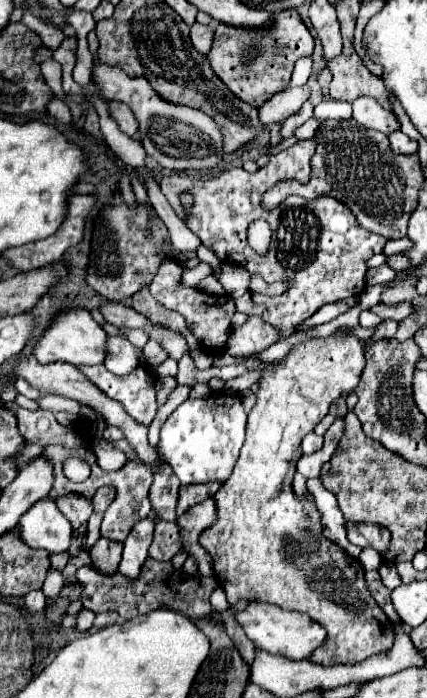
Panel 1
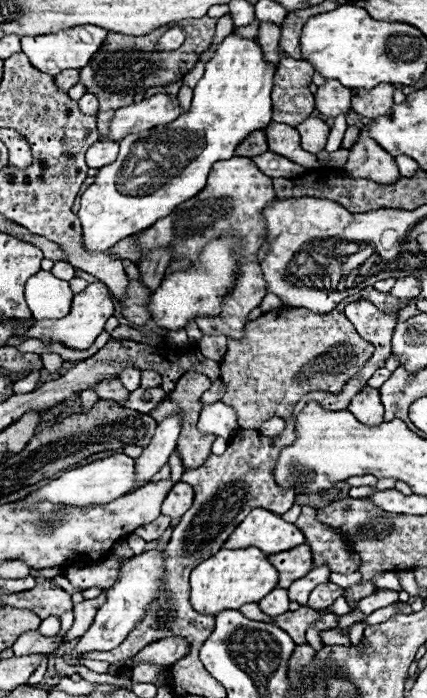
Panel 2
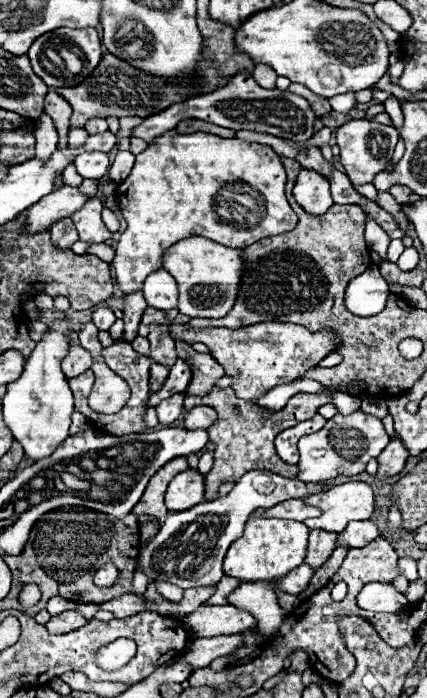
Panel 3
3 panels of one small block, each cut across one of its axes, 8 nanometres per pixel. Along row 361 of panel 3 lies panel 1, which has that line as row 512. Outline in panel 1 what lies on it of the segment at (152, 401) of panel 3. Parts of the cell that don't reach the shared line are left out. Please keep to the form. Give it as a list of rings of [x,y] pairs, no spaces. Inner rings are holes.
[[[206,482],[206,484],[190,484],[180,486],[180,498],[178,498],[178,514],[186,512],[190,506],[204,502],[206,498],[212,498],[222,482]]]

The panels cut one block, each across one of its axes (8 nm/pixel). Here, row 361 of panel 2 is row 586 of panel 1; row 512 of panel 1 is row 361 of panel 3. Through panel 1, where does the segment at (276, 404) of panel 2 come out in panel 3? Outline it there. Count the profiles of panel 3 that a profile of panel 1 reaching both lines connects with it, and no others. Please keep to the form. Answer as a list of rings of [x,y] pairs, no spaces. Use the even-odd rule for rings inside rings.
[[[260,322],[246,328],[202,328],[202,330],[184,330],[182,324],[170,326],[170,336],[176,332],[176,338],[184,342],[202,342],[210,348],[210,354],[224,366],[226,376],[230,376],[236,396],[242,400],[258,398],[260,394],[272,390],[278,384],[292,382],[300,378],[308,368],[316,366],[322,358],[336,352],[342,346],[342,340],[334,330],[310,332],[298,324],[284,322]]]

